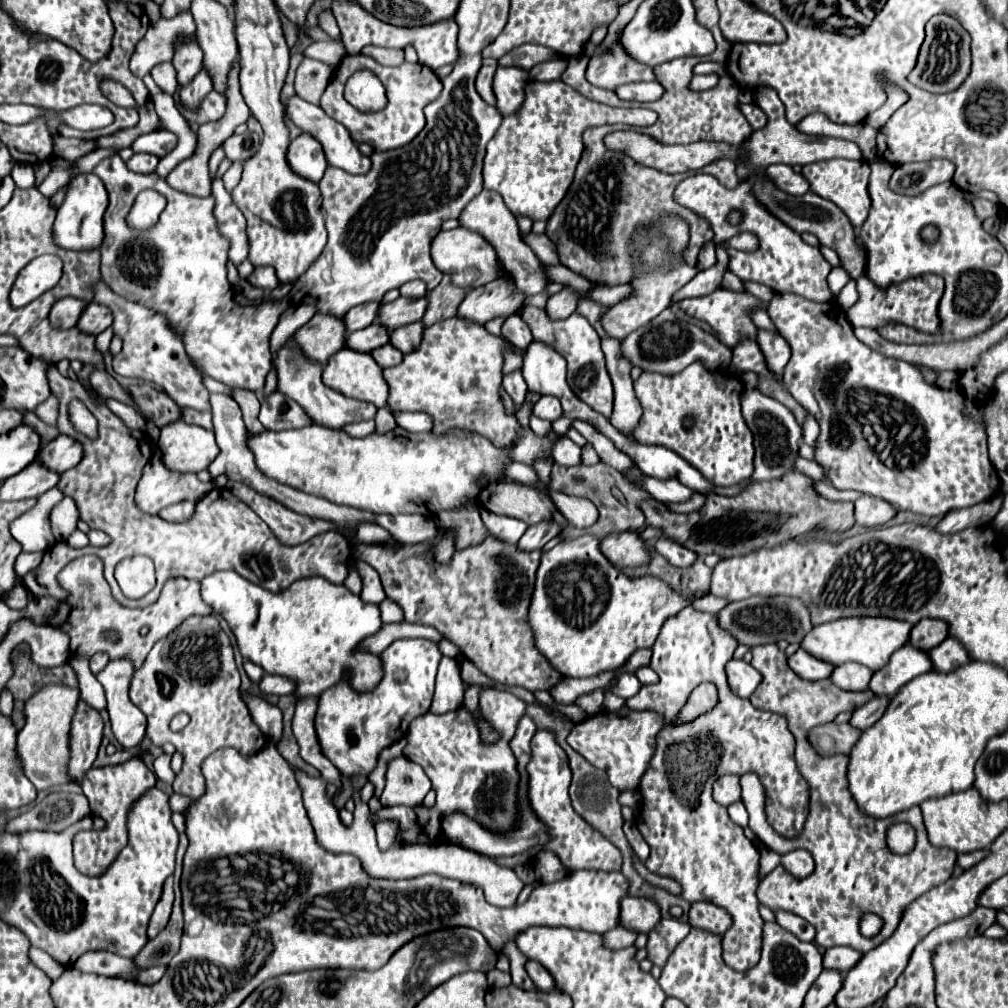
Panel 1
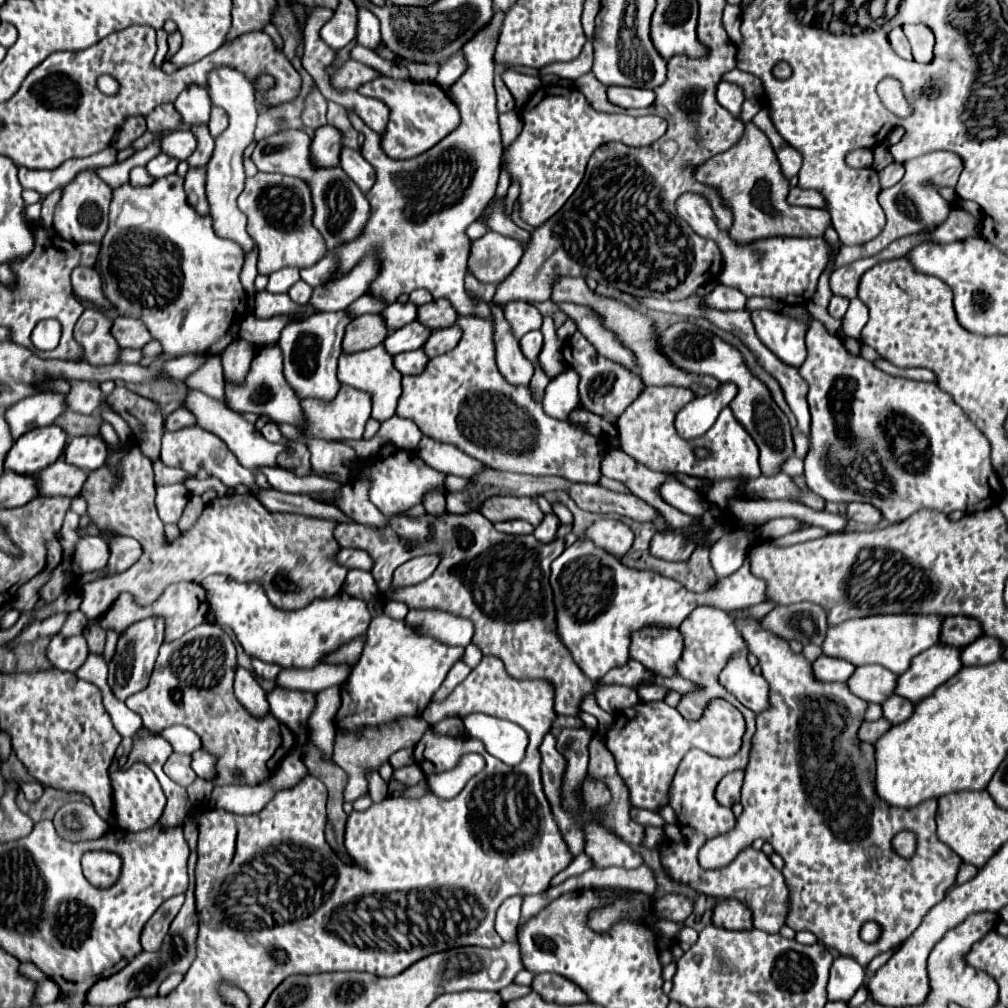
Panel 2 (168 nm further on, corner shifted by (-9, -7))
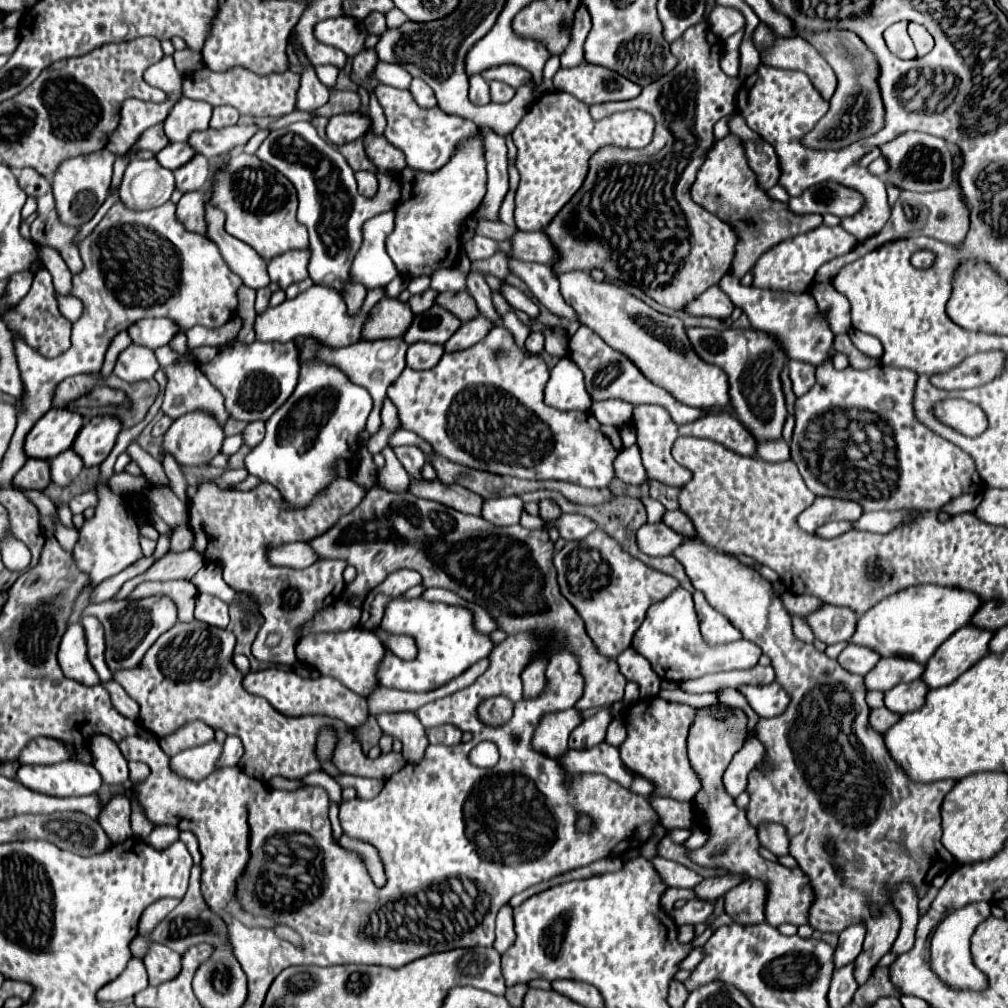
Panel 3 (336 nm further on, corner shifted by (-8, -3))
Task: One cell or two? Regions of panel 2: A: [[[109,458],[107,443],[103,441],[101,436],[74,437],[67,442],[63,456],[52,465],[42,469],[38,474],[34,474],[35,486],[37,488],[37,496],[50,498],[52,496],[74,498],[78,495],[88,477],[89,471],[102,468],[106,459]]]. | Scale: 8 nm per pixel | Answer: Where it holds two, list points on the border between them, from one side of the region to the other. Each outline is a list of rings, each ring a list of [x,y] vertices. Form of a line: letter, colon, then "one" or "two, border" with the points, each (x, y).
A: two, border (63, 456), (70, 465), (82, 468), (87, 472)

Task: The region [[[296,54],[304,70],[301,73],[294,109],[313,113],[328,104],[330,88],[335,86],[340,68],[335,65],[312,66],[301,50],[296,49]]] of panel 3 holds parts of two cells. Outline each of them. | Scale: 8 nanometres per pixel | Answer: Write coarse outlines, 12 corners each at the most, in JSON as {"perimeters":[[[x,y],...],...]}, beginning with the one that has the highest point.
{"perimeters":[[[301,50],[304,70],[294,109],[313,113],[328,104],[331,89],[321,83]],[[335,65],[313,67],[327,88],[335,86],[340,68]]]}

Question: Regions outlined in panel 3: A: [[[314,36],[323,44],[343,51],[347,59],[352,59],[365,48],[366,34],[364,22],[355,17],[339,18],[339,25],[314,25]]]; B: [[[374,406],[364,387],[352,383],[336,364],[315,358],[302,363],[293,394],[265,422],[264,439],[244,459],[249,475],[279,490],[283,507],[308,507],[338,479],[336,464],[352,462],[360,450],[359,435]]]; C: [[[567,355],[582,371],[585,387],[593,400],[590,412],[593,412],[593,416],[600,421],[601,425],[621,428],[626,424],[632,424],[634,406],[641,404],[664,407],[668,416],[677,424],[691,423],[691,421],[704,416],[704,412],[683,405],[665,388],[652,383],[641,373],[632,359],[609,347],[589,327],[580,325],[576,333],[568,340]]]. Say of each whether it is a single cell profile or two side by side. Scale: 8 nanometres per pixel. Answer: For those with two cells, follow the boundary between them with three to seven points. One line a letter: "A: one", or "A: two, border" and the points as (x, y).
A: one
B: one
C: two, border (593, 402), (608, 398), (620, 398), (627, 400), (633, 406)

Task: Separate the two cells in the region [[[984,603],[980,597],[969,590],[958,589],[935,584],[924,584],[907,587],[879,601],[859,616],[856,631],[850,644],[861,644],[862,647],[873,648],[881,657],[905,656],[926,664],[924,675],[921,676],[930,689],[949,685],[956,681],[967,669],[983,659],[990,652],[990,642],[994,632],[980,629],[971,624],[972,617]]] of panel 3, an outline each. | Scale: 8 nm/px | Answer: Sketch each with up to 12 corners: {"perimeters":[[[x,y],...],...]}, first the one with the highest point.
{"perimeters":[[[907,587],[859,616],[850,644],[926,664],[984,603]],[[966,625],[950,635],[921,676],[949,685],[990,652],[994,632]]]}

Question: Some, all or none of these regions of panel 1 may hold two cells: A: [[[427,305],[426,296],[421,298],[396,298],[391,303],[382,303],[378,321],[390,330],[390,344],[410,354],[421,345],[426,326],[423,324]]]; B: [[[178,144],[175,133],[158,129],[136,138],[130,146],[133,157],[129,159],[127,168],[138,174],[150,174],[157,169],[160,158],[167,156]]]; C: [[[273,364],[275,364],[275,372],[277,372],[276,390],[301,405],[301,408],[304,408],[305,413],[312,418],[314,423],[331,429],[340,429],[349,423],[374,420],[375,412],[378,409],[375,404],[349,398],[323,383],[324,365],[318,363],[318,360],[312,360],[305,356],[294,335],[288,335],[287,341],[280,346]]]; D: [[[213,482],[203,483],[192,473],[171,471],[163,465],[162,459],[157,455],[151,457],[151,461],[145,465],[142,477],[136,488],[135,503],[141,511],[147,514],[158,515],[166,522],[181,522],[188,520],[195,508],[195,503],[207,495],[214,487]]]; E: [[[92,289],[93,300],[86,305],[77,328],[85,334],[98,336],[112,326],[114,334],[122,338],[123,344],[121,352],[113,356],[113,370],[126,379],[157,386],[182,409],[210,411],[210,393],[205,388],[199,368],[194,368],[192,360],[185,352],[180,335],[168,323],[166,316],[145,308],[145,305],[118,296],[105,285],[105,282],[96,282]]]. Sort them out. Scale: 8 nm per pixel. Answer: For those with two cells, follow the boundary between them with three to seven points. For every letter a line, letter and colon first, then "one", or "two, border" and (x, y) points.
A: two, border (421, 321), (413, 321), (390, 331)
B: two, border (133, 153), (153, 153), (159, 159)
C: one
D: two, border (195, 502), (191, 500), (178, 501), (163, 507), (158, 514)
E: two, border (91, 301), (100, 303), (109, 309), (113, 317), (112, 325)

